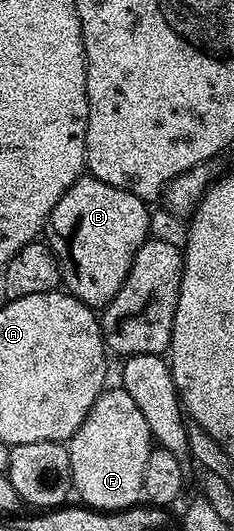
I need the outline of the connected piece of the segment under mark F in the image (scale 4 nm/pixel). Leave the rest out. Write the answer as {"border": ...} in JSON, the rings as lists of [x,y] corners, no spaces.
{"border":[[[102,390],[67,445],[73,488],[76,497],[81,497],[86,507],[102,512],[120,512],[142,501],[143,472],[155,443],[143,412],[139,412],[135,400],[131,400],[125,390]]]}

